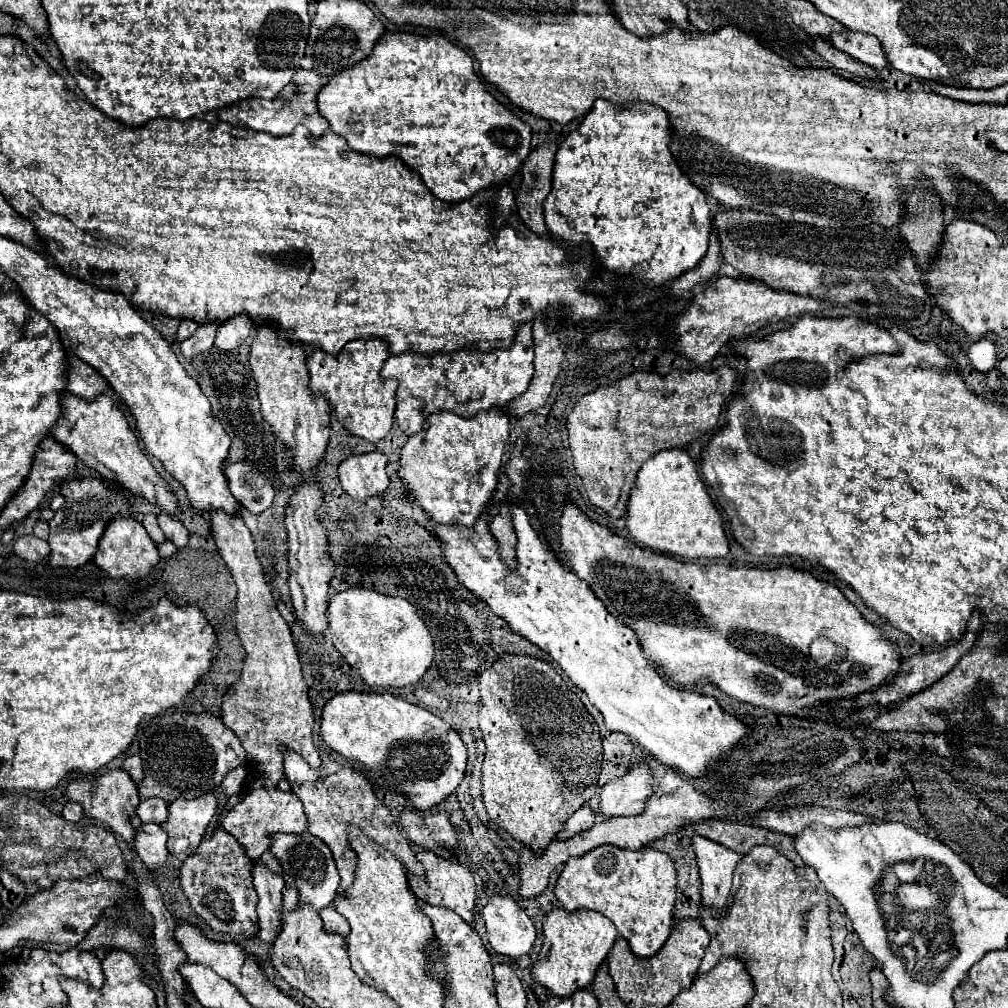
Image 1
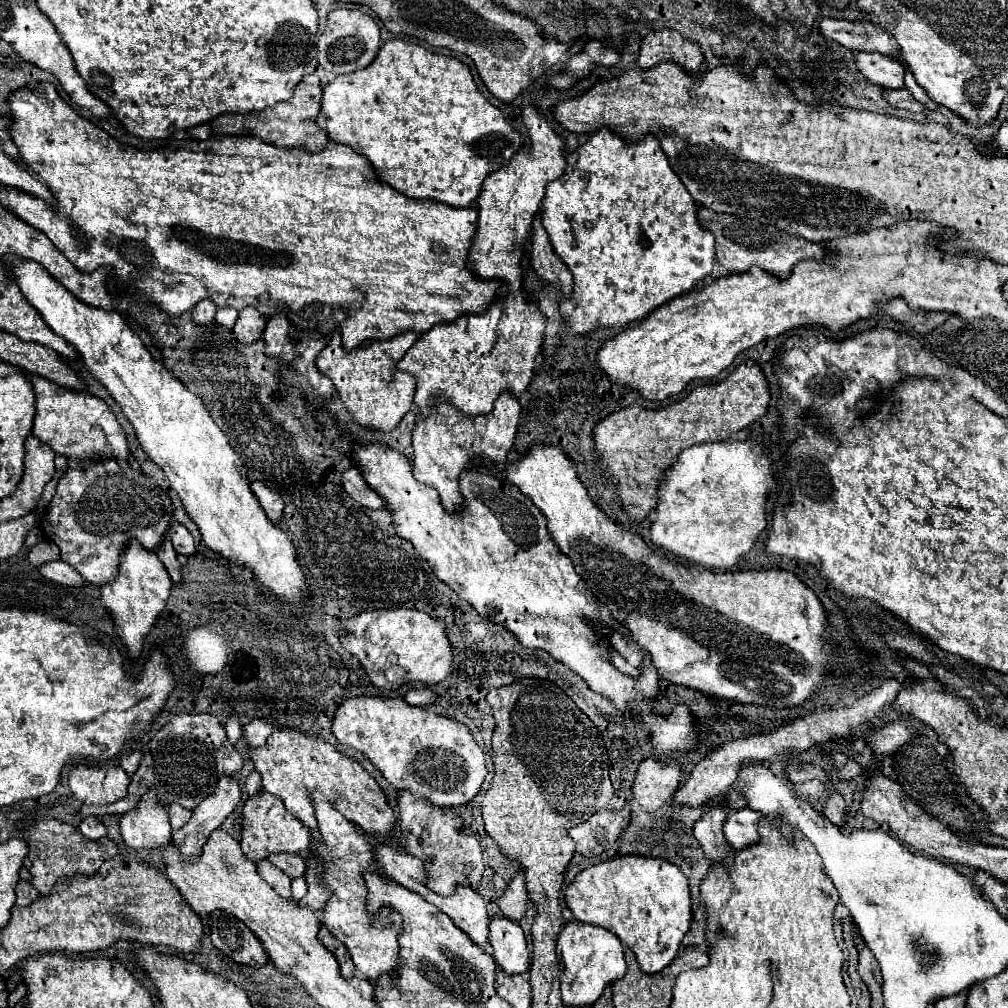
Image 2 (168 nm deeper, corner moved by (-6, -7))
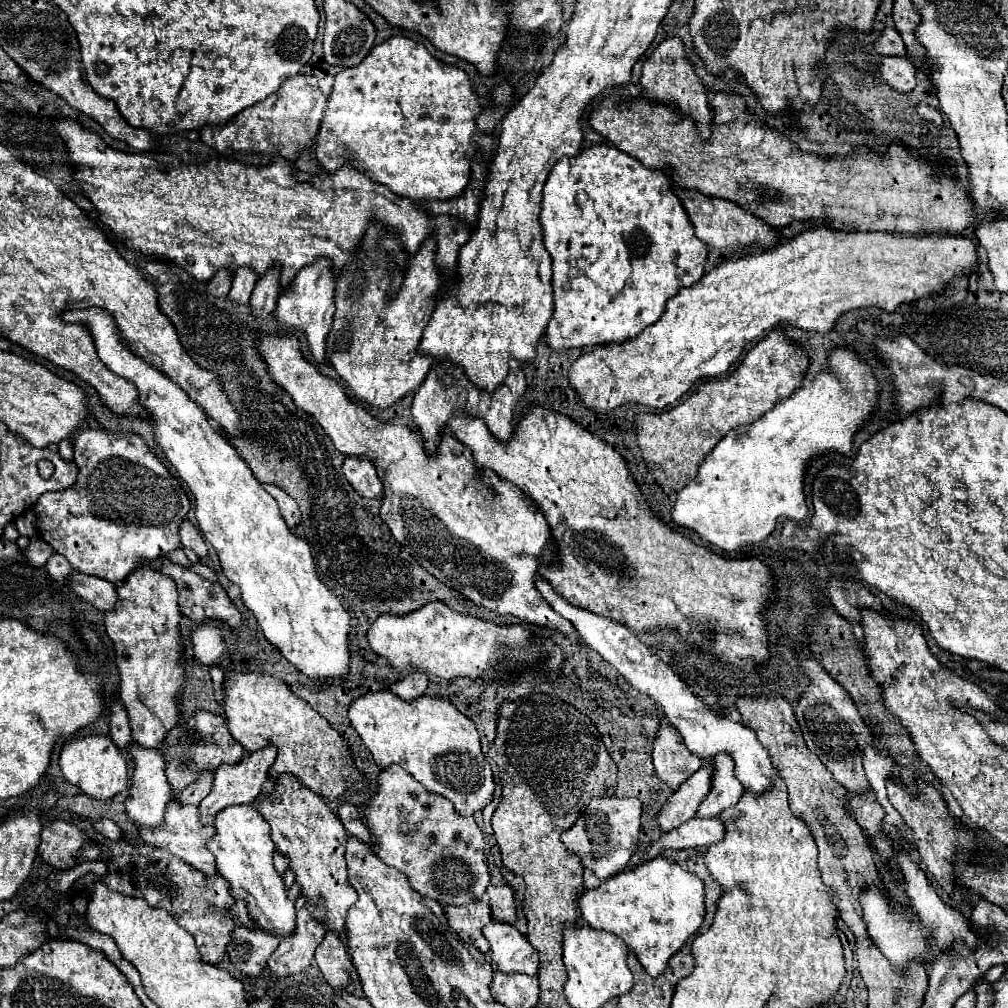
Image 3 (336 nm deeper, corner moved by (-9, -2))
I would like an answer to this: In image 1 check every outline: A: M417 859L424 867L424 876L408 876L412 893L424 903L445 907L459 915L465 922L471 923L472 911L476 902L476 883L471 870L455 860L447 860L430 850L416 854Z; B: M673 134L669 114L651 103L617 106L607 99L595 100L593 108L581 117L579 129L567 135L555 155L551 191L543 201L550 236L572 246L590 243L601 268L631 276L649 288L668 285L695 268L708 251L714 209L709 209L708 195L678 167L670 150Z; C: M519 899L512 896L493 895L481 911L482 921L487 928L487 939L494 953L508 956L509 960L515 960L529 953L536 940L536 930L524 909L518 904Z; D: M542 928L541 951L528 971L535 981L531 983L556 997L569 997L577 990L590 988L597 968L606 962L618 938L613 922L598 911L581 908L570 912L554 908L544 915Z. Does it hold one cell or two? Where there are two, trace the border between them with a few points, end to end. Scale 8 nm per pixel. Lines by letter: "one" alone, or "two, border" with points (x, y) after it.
A: one
B: one
C: one
D: one

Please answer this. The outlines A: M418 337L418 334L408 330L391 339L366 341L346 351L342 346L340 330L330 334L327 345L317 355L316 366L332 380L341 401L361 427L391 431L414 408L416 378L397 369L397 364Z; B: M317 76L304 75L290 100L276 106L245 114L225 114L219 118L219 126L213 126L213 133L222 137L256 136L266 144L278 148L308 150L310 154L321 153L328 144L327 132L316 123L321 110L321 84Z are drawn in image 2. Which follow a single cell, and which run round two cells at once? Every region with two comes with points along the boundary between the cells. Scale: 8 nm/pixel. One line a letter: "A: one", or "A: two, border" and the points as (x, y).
A: one
B: one

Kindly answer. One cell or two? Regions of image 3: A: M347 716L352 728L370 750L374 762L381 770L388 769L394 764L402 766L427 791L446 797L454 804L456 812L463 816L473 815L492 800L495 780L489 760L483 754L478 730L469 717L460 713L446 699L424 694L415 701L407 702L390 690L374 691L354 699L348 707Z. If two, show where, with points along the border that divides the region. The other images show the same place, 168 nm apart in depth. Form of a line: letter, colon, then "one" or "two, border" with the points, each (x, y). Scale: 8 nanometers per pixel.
A: one

